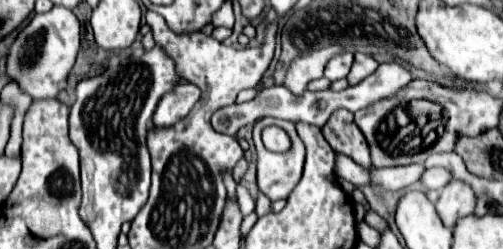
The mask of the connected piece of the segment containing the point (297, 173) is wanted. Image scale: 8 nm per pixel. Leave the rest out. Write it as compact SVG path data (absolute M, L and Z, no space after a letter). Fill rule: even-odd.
M262 118L254 124L252 138L256 144L256 154L258 154L258 186L262 192L272 200L284 200L290 196L290 192L296 188L302 176L302 166L304 166L304 146L302 140L296 134L296 128L292 122L286 120L276 120L276 118ZM276 124L284 128L292 140L292 148L284 154L272 154L264 148L260 140L260 132L264 126Z

